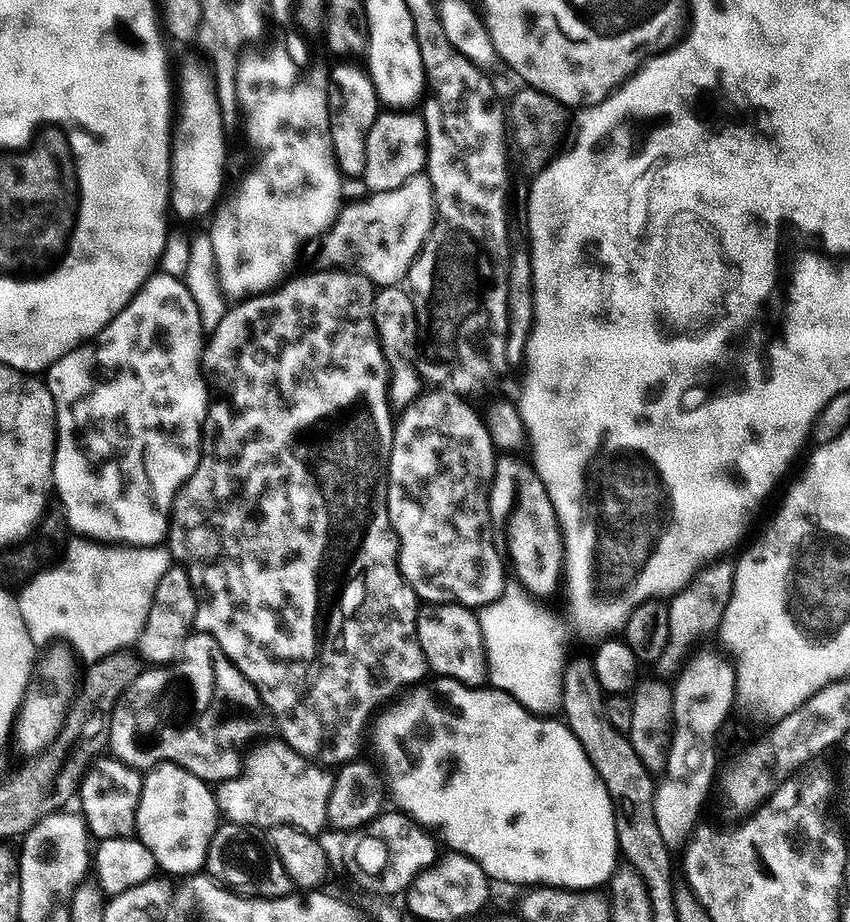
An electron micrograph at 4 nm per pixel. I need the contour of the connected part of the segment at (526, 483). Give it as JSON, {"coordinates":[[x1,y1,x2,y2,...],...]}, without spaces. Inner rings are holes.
{"coordinates":[[500,454,496,457,496,473,494,474,494,478,492,479,492,490,490,492,490,514,493,518,499,518,500,516,504,519,504,540,502,536,502,544,506,549,507,559,510,561,510,572,517,576,519,587,523,588,525,592,528,593,529,596,533,598,545,598,544,596,552,596,557,595,558,589,562,584,562,573,564,570,564,539,562,538,562,534,560,533,560,525,556,523,556,515,554,514,554,506,550,502,550,498,548,497,548,491,546,490,546,486,542,482,542,478,538,478,538,474,536,473,535,468,532,467,531,463,527,459,524,460,520,456,516,456,520,454]]}

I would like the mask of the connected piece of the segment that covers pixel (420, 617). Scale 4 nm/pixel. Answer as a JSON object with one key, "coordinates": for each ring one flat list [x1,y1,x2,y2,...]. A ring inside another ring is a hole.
{"coordinates":[[425,603,416,613,416,633,429,673,473,686,485,683,482,630,479,615,473,609,464,608,460,604]]}

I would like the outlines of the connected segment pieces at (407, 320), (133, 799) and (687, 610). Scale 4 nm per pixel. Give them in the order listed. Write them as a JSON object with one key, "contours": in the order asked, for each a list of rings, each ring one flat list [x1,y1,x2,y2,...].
{"contours":[[[400,286,381,287,372,303,372,317,388,363,388,399,392,401,393,409,407,409,422,391,422,377,414,363,414,345,417,343,418,333,411,295]],[[111,754,89,764,78,787,78,811,84,817,89,833,97,841,126,838,135,833,138,798,142,794,143,781,141,769,131,768]],[[713,562,703,568,692,579,688,587,677,592,667,601,669,616,669,641,666,642,665,652,660,660,656,661,654,668,660,672,675,673,681,667,686,653,689,651,688,643,699,636,708,636,717,631,726,614,726,606,730,602,730,594,736,578,736,569,728,562]]]}

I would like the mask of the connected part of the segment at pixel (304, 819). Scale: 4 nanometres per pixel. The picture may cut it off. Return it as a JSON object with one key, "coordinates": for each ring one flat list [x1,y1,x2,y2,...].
{"coordinates":[[275,739,260,742,265,744,257,743,243,757,238,775,215,785,216,804,221,817,229,824,246,824,257,830,285,824,319,835,319,831,328,824,326,805,333,789,333,775,325,767,298,754,283,739]]}

